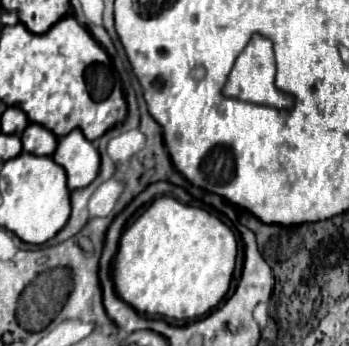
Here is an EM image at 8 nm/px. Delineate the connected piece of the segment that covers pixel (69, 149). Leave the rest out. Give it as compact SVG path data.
M72 130L68 136L60 138L52 158L66 170L70 190L86 188L100 168L98 148L86 140L82 130Z

